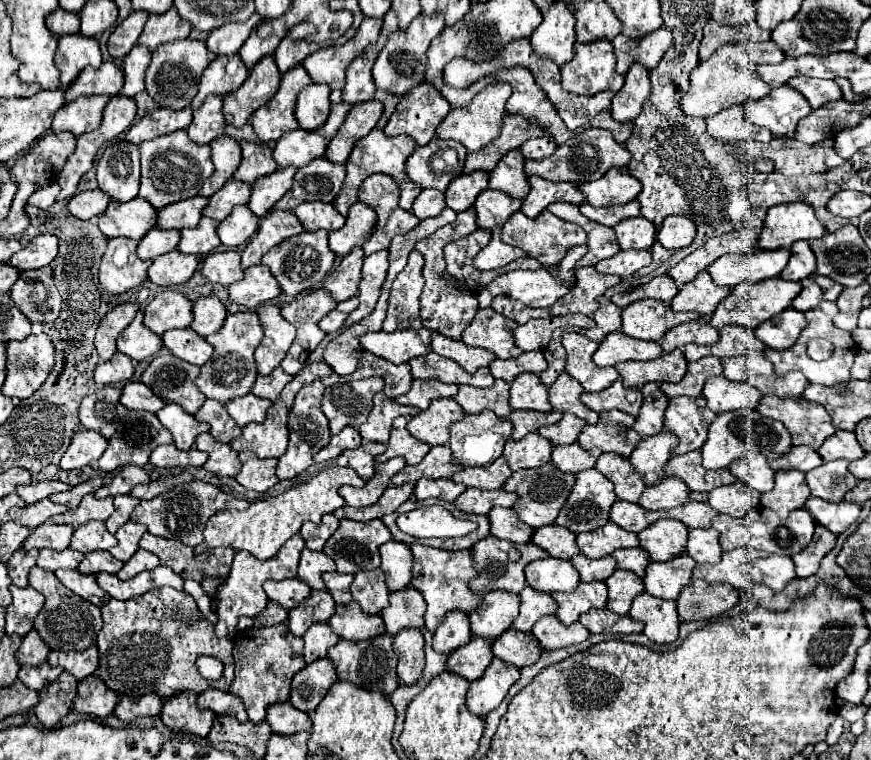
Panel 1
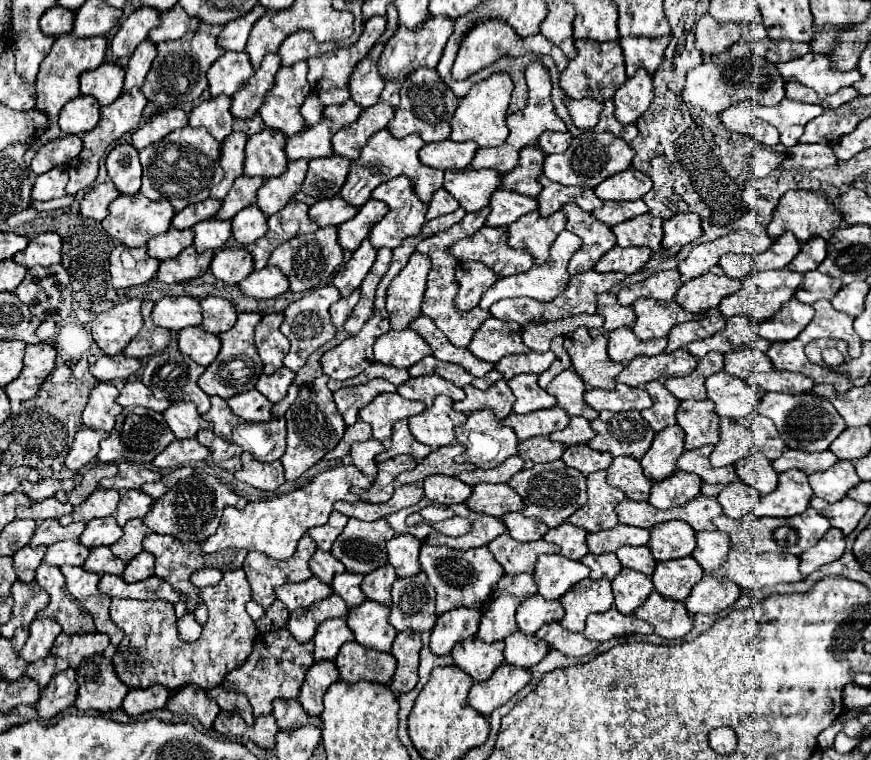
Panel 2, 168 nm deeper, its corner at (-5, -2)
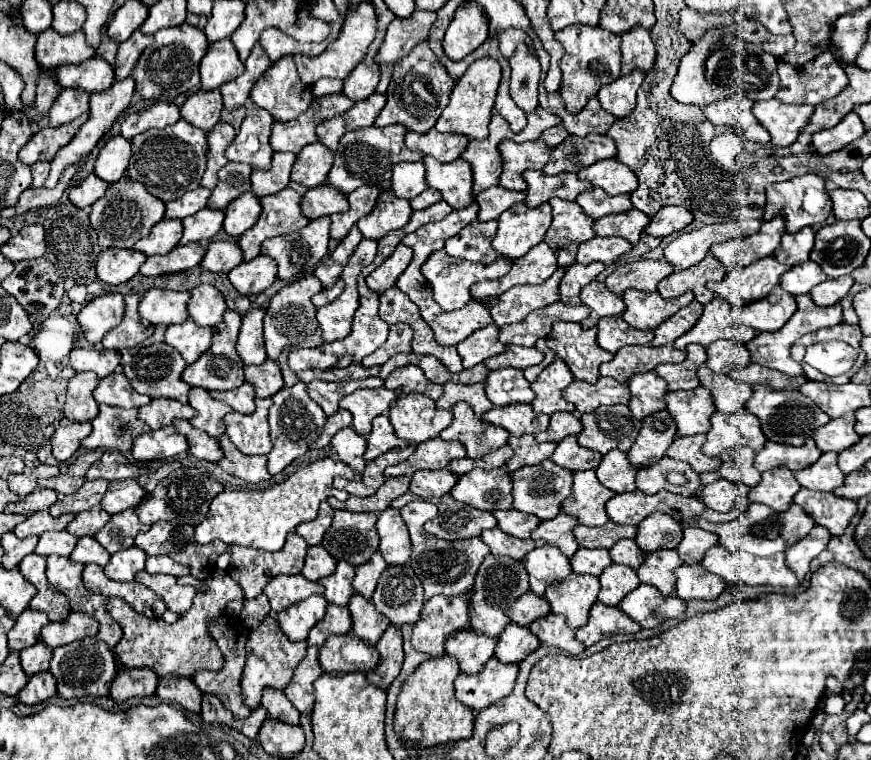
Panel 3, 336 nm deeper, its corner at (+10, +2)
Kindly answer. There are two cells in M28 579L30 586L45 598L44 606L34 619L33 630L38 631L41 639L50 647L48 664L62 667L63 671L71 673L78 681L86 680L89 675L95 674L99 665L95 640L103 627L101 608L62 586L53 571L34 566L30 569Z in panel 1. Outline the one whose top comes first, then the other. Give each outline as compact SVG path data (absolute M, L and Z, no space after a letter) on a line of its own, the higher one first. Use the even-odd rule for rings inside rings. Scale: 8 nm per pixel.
M34 566L30 569L28 579L30 586L45 598L44 606L34 619L33 630L38 631L50 650L85 651L95 642L98 632L103 627L101 608L62 586L53 571Z
M92 643L85 651L50 650L47 662L52 667L62 667L78 681L86 680L89 675L95 674L99 665L97 643Z

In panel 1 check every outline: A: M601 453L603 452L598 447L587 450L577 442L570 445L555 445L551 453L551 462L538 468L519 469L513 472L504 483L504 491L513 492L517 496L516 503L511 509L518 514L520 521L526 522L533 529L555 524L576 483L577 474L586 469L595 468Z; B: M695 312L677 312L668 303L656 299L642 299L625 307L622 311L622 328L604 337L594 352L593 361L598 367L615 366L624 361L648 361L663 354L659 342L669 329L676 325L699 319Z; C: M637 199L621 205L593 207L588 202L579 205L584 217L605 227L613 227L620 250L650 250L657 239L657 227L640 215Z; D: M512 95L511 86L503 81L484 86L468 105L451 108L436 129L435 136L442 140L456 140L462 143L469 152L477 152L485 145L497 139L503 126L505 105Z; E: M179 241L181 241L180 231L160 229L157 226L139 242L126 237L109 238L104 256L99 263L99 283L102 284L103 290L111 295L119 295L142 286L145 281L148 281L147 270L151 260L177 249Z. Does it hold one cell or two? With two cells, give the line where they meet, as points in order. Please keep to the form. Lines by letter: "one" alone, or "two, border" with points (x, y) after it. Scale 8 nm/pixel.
A: two, border (551, 462), (564, 471), (577, 473)
B: two, border (621, 330), (635, 338), (656, 340), (658, 342)
C: two, border (639, 215), (622, 218), (613, 228)
D: one
E: two, border (138, 242), (136, 245), (136, 255), (139, 258), (150, 260)

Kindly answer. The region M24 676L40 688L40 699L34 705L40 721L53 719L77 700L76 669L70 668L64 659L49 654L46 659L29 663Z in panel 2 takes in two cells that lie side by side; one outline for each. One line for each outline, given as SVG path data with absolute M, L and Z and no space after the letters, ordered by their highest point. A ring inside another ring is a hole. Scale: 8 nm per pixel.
M49 654L49 657L46 657L46 659L29 663L24 676L29 677L29 680L35 681L40 690L43 690L47 685L50 685L57 673L61 673L67 668L70 668L67 661Z
M67 668L53 677L50 685L40 690L40 699L34 705L40 721L53 719L77 700L78 683L76 669Z

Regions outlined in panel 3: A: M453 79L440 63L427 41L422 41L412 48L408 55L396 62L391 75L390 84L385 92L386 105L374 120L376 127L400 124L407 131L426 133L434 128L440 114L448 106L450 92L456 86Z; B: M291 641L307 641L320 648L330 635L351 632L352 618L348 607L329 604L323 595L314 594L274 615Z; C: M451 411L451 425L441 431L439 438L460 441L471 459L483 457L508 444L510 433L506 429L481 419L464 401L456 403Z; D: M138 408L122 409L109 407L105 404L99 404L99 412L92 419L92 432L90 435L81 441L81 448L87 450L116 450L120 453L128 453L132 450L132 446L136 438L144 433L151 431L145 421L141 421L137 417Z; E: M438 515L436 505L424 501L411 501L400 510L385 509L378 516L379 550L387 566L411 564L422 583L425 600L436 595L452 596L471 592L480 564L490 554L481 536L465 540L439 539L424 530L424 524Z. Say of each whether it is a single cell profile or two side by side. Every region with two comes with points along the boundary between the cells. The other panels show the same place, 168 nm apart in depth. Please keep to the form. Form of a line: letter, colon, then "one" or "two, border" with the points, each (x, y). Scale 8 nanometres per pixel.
A: one
B: two, border (329, 604), (323, 616), (307, 634), (307, 640)
C: one
D: one
E: two, border (400, 510), (399, 515), (405, 524), (410, 539), (410, 557), (408, 562)

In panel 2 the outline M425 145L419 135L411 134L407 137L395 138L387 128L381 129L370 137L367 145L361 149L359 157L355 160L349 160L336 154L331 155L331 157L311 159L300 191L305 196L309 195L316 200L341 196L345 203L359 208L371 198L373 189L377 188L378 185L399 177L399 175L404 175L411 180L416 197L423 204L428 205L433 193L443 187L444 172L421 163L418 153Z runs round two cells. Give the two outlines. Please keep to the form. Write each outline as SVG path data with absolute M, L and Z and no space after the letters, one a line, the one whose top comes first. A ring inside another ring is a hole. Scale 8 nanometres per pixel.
M387 128L377 131L375 135L370 137L367 145L361 149L359 157L351 160L347 180L340 192L343 201L352 207L362 207L371 198L373 189L377 188L378 185L381 185L384 181L389 181L389 179L399 177L399 175L404 175L411 180L412 189L414 189L416 197L423 204L428 205L433 193L443 187L444 172L421 163L418 153L425 145L423 139L416 134L395 138Z
M336 154L311 159L300 191L316 200L340 196L341 188L347 180L350 163L351 160Z

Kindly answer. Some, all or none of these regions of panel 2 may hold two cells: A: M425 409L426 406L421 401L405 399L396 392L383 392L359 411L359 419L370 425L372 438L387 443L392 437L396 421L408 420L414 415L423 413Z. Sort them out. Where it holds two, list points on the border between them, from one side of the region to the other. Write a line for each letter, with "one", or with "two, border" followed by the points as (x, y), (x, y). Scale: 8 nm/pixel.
A: one

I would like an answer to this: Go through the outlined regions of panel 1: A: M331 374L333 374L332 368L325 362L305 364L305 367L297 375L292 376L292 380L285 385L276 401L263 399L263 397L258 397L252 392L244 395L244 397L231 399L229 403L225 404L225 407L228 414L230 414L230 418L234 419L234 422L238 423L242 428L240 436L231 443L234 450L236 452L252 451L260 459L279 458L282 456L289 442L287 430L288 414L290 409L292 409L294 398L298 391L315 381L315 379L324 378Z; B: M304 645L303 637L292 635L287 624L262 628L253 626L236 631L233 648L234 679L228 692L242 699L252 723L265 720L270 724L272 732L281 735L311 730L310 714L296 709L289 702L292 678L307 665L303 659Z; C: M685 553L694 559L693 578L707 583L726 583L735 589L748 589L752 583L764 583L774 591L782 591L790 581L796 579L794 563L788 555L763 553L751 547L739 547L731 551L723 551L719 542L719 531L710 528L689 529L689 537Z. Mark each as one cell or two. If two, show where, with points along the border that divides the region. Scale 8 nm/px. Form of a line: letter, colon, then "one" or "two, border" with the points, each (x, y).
A: two, border (273, 401), (266, 411), (264, 420), (261, 422), (249, 422), (242, 428)
B: two, border (288, 701), (270, 704), (265, 709), (265, 719)
C: two, border (723, 551), (716, 562), (698, 564), (696, 566)

